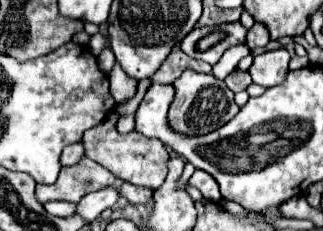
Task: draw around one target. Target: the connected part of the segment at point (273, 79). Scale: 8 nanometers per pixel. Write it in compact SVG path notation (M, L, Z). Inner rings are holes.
M279 48L279 50L271 50L271 52L263 52L259 56L253 58L253 64L249 68L249 74L253 78L255 84L263 86L263 88L273 88L273 86L279 86L289 68L289 52L285 48Z

